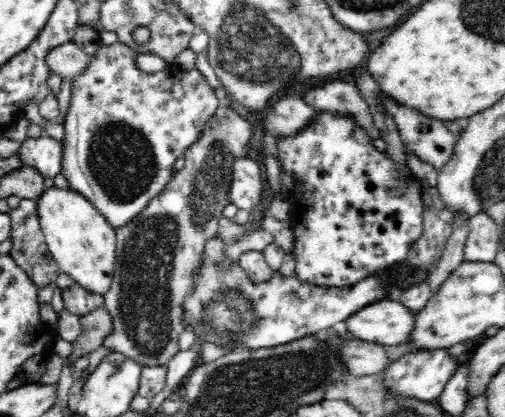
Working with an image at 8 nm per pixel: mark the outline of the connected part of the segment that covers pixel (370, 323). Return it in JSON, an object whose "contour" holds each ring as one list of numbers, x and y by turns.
{"contour":[[383,299,357,310,342,326,347,327,353,337,384,345,403,345,409,343,409,333,415,329,416,314,399,300]]}

